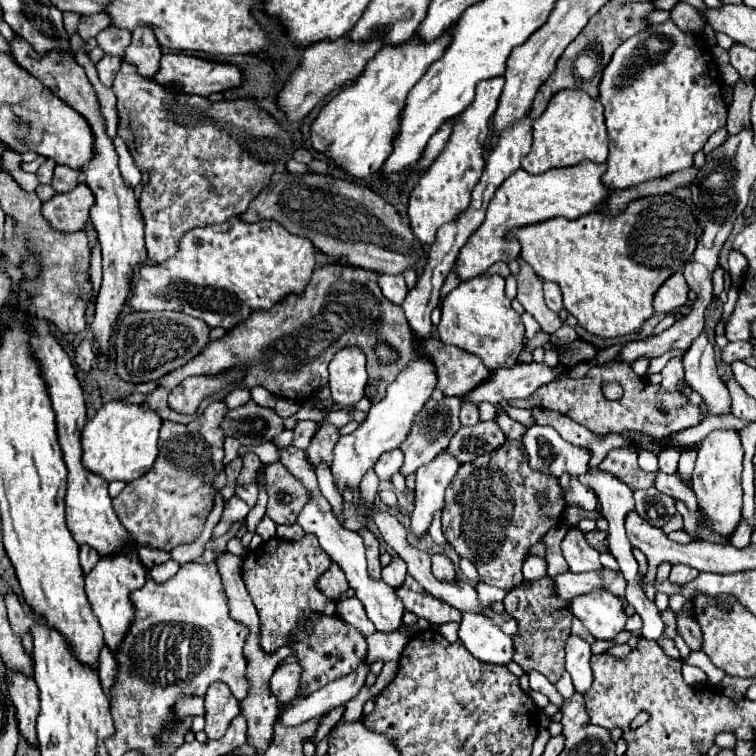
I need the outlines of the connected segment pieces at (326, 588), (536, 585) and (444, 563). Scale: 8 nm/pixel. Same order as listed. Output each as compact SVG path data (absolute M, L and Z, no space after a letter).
M334 562L334 564L330 566L330 570L326 570L326 572L318 578L318 584L316 584L316 586L318 586L318 590L320 590L326 598L338 602L338 600L346 594L346 590L348 590L348 580L346 580L342 568Z
M540 578L534 582L524 582L520 588L512 588L512 592L504 598L504 608L510 612L520 624L520 638L514 640L514 658L522 664L524 672L538 670L552 684L560 680L566 672L564 668L564 646L570 636L572 626L572 608L568 602L556 596L556 588L552 588L552 578Z
M434 554L434 556L432 556L432 574L434 574L438 580L452 580L452 578L456 576L450 558L444 556L444 554Z

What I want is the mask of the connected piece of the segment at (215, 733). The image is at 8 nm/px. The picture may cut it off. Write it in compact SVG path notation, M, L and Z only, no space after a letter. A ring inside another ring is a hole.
M214 682L206 696L206 728L204 732L208 738L220 738L228 730L230 720L234 720L240 714L240 702L232 696L230 688L224 682Z

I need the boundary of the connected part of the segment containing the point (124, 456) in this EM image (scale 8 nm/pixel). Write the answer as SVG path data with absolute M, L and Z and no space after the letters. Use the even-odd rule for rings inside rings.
M110 400L104 404L98 414L88 420L82 432L82 462L90 472L112 480L136 480L148 468L152 468L158 456L158 432L162 428L162 418L142 404L128 404L124 400Z

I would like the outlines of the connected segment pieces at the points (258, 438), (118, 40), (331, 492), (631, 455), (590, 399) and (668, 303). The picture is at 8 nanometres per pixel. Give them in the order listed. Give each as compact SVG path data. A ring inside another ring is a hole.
M248 402L242 408L230 410L222 424L226 436L234 436L244 446L256 446L262 442L272 442L274 436L284 432L284 420L272 410L262 408L256 402Z
M108 26L108 28L104 28L104 30L96 36L96 40L98 40L98 46L100 46L106 54L124 58L124 52L126 52L126 48L128 48L128 44L130 44L130 40L132 40L132 32L130 32L130 30L124 30L124 28L120 30L120 28L116 28L116 26Z
M320 462L318 468L316 468L316 476L318 476L318 484L320 484L320 490L322 494L326 494L328 502L332 504L334 508L334 516L342 522L344 516L342 516L342 498L338 496L336 488L334 488L334 482L332 482L332 474L330 474L330 468L326 462Z
M614 448L608 452L604 462L598 466L600 470L612 472L618 476L624 484L628 484L632 490L636 488L650 488L652 480L656 480L656 474L644 472L638 466L638 452L632 452L632 448Z
M608 362L604 366L594 366L584 378L562 378L554 380L552 384L540 386L528 400L514 400L510 406L516 408L548 408L562 412L570 416L574 422L586 426L594 434L610 434L610 432L626 432L636 430L644 436L650 436L654 440L662 440L678 430L690 428L700 424L700 408L692 406L688 398L684 398L680 392L666 392L660 386L654 386L646 382L646 378L640 378L634 374L630 364L624 362ZM604 382L618 382L624 388L624 394L620 400L608 400L602 394ZM658 404L664 404L664 410L658 408Z
M678 270L676 274L672 274L666 284L656 292L654 296L654 310L656 314L672 314L678 308L682 308L688 300L688 284L682 276L682 272Z

